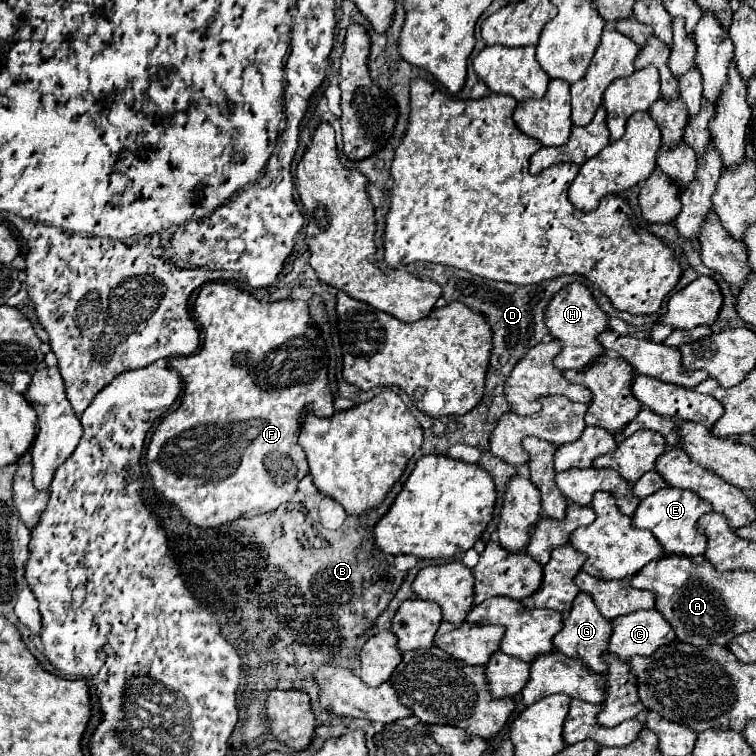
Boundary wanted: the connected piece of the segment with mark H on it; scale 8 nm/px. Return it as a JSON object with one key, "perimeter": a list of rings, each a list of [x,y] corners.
{"perimeter":[[[571,283],[563,287],[547,305],[545,311],[545,325],[553,339],[561,343],[561,351],[555,355],[557,369],[581,369],[591,363],[595,357],[601,355],[603,347],[597,341],[597,335],[605,329],[607,331],[607,315],[597,307],[591,291],[581,283]]]}

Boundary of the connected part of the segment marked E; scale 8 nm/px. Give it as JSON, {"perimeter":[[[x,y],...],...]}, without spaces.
{"perimeter":[[[665,487],[661,491],[655,491],[653,495],[647,495],[641,499],[639,507],[631,515],[631,523],[637,529],[649,529],[661,543],[663,551],[667,555],[685,555],[685,557],[695,557],[703,555],[707,547],[707,539],[703,533],[697,531],[697,519],[711,511],[711,505],[703,501],[697,493],[689,489],[677,489],[677,487]]]}

